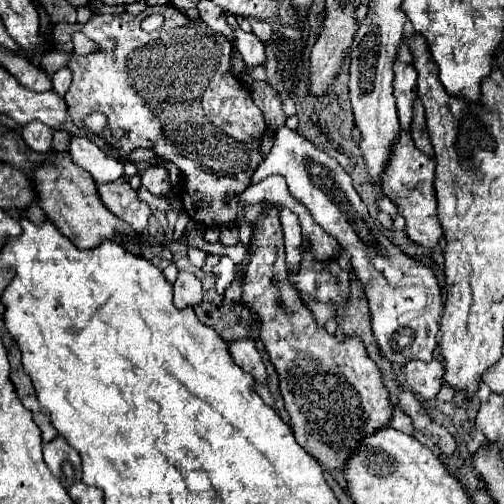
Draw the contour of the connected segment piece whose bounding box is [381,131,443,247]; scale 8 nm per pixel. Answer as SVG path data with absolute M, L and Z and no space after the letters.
M401 131L399 143L393 147L389 165L381 177L383 193L397 203L401 215L407 221L407 235L423 247L435 247L443 237L443 227L437 217L437 197L435 197L435 161L417 151L409 133Z

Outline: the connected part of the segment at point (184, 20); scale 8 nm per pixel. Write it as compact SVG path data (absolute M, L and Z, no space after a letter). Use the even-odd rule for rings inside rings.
M171 5L159 7L165 23L157 31L147 33L141 29L141 21L155 11L157 9L147 7L139 15L97 13L91 15L87 23L61 21L53 25L53 47L57 51L69 53L71 57L67 67L73 73L73 83L65 95L65 101L71 109L71 119L77 127L81 127L81 115L89 111L103 111L109 119L109 131L113 131L113 139L105 139L109 145L121 149L121 153L129 153L137 147L149 147L159 157L173 161L183 175L183 209L195 223L211 227L247 221L249 225L253 225L261 211L261 205L239 205L235 201L235 195L249 187L249 175L253 175L253 171L261 163L257 141L265 131L265 121L261 109L255 107L247 87L239 79L229 75L233 43L221 33L195 31L193 19ZM73 31L85 33L91 41L97 43L97 49L85 57L77 55L71 43Z

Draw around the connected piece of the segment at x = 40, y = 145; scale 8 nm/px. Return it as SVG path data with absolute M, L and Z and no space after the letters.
M33 121L33 123L25 125L23 131L21 131L21 135L23 135L23 141L27 143L27 147L31 151L45 153L45 151L51 149L53 129L51 127L45 127L45 123L41 123L41 121Z

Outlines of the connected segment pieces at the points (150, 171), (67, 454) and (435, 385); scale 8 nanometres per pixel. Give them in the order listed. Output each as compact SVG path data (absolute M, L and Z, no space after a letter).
M151 165L151 167L143 169L143 171L139 171L139 175L141 175L141 185L147 187L153 195L167 195L169 189L175 191L171 187L171 183L169 183L167 171L163 167L159 167L159 165Z
M55 437L53 441L45 443L43 451L49 471L61 481L63 487L71 487L73 483L81 481L79 453L63 437Z
M411 359L405 363L405 381L421 399L435 399L441 389L443 367L437 359L425 363L421 359Z

